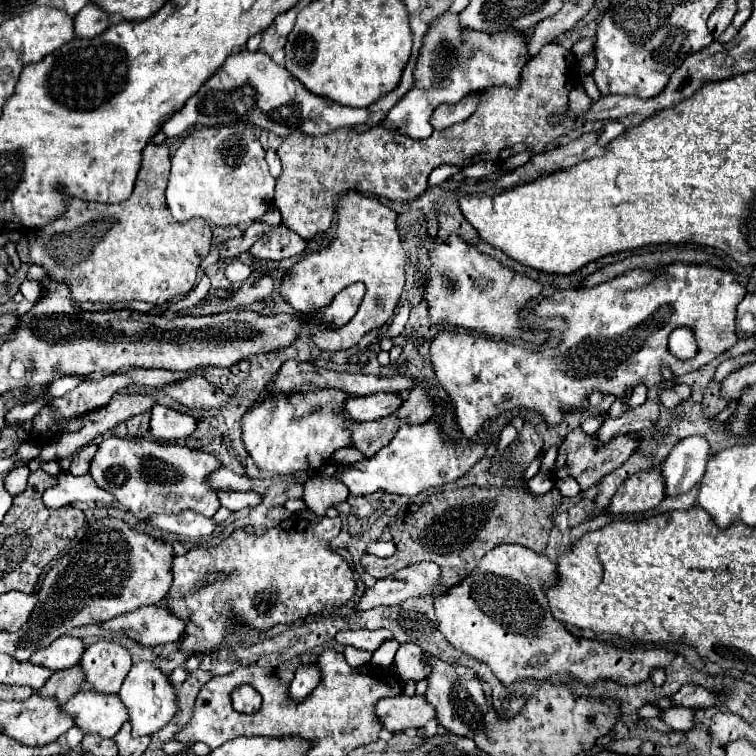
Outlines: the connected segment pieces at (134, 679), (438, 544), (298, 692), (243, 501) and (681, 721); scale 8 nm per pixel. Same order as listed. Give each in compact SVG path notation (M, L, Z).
M146 661L132 665L132 669L128 671L118 695L120 695L120 701L128 709L134 737L152 735L154 731L164 727L164 723L168 723L168 719L172 719L172 715L176 713L176 691L174 691L174 687L168 683L168 677L160 669L156 669L154 665L150 665Z
M526 483L518 487L466 487L456 491L442 491L430 495L424 503L410 503L398 511L390 523L396 553L388 559L364 553L360 563L374 579L392 577L396 571L420 563L434 561L444 571L444 583L454 587L464 579L480 559L502 543L516 543L528 549L540 549L544 553L546 541L552 529L550 513L562 501L558 489L546 495L526 493Z
M316 663L300 665L300 667L296 669L296 675L294 675L292 683L290 683L290 691L288 691L290 699L296 701L296 703L304 701L304 699L316 689L318 681L320 681L320 673L318 673Z
M220 491L218 493L218 501L222 507L230 509L230 511L240 511L244 507L254 507L260 503L260 495L258 493L242 493L242 491Z
M670 707L660 713L660 719L670 725L674 731L686 731L692 727L694 721L694 709L686 707Z

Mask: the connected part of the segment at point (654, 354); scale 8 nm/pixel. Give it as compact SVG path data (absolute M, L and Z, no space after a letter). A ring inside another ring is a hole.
M670 263L660 271L634 269L592 289L556 291L550 297L544 297L534 307L534 315L540 319L560 317L568 325L562 341L556 347L532 351L508 341L476 339L476 335L466 331L442 329L430 343L432 367L438 383L452 401L458 431L466 439L476 439L478 431L482 431L488 421L494 421L514 409L538 413L548 427L556 427L564 421L564 415L570 409L580 407L596 391L604 395L622 397L626 395L626 389L636 385L646 385L648 389L654 389L664 383L662 369L672 369L674 377L680 377L698 371L700 367L716 359L720 353L734 347L738 341L736 305L740 303L740 299L744 299L746 291L748 289L740 281L736 281L728 271L720 271L710 265ZM682 325L690 327L696 335L698 355L692 361L680 361L668 353L668 335L672 329Z

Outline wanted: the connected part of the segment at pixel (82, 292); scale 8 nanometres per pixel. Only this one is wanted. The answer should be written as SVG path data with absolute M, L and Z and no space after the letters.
M154 145L142 151L142 165L136 177L136 187L130 199L114 205L104 203L84 203L74 199L68 203L68 211L62 219L48 223L38 231L38 237L30 241L30 261L44 265L52 279L60 279L70 285L70 293L78 303L128 303L128 301L148 301L154 305L164 305L176 297L184 297L196 285L196 271L202 259L210 251L212 231L204 219L192 219L192 223L176 223L166 207L164 191L168 185L170 171L170 151L168 145Z

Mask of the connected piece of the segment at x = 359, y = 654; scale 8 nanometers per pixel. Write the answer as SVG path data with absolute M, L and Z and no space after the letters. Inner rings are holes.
M346 647L346 649L344 649L344 657L348 659L348 665L358 667L358 665L368 663L368 661L370 661L370 657L372 657L372 653L362 651L362 649L356 649L356 647Z

